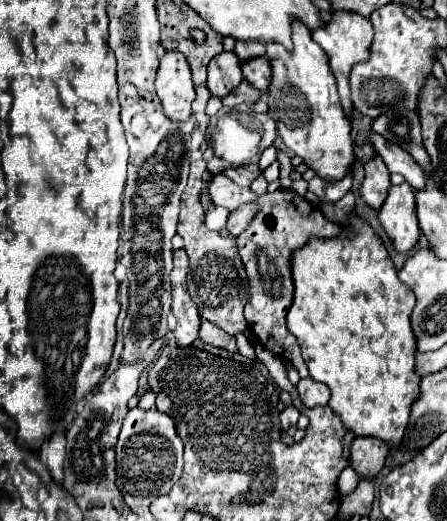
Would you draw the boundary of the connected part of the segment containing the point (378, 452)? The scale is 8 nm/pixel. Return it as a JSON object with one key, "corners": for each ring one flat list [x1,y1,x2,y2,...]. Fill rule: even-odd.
{"corners":[[354,438,350,446,350,458,352,458,352,468,364,478,374,478,388,456,388,446,384,446,382,440,378,438]]}

